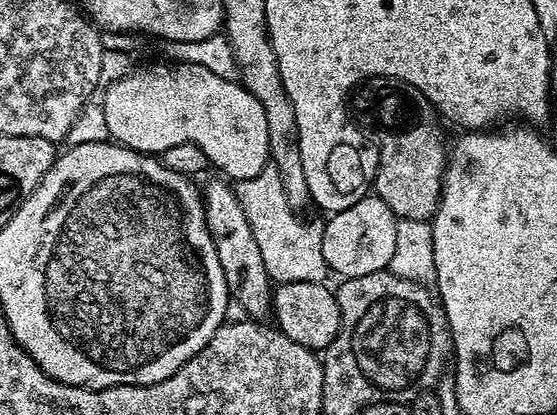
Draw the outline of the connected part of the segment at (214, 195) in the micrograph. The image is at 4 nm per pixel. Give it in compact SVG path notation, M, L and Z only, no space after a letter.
M220 181L203 186L203 201L209 235L215 244L215 252L219 252L223 280L227 280L230 299L243 304L250 319L268 319L273 312L274 283L267 272L267 264L263 264L263 255L259 253L255 232L251 232L251 224L239 204L236 189L228 181Z

